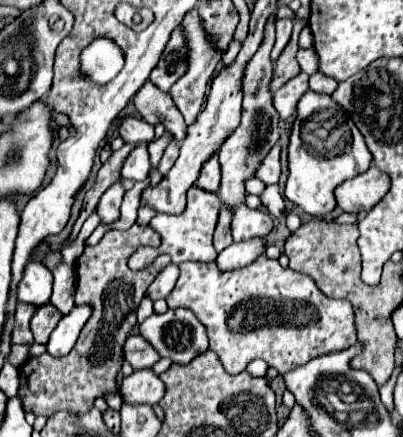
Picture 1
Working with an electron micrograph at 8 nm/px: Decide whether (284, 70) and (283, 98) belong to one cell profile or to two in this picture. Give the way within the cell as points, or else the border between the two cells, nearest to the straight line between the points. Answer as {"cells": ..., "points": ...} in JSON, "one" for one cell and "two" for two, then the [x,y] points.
{"cells":"two","points":[[272,93],[277,92],[285,82],[288,82],[301,72]]}

